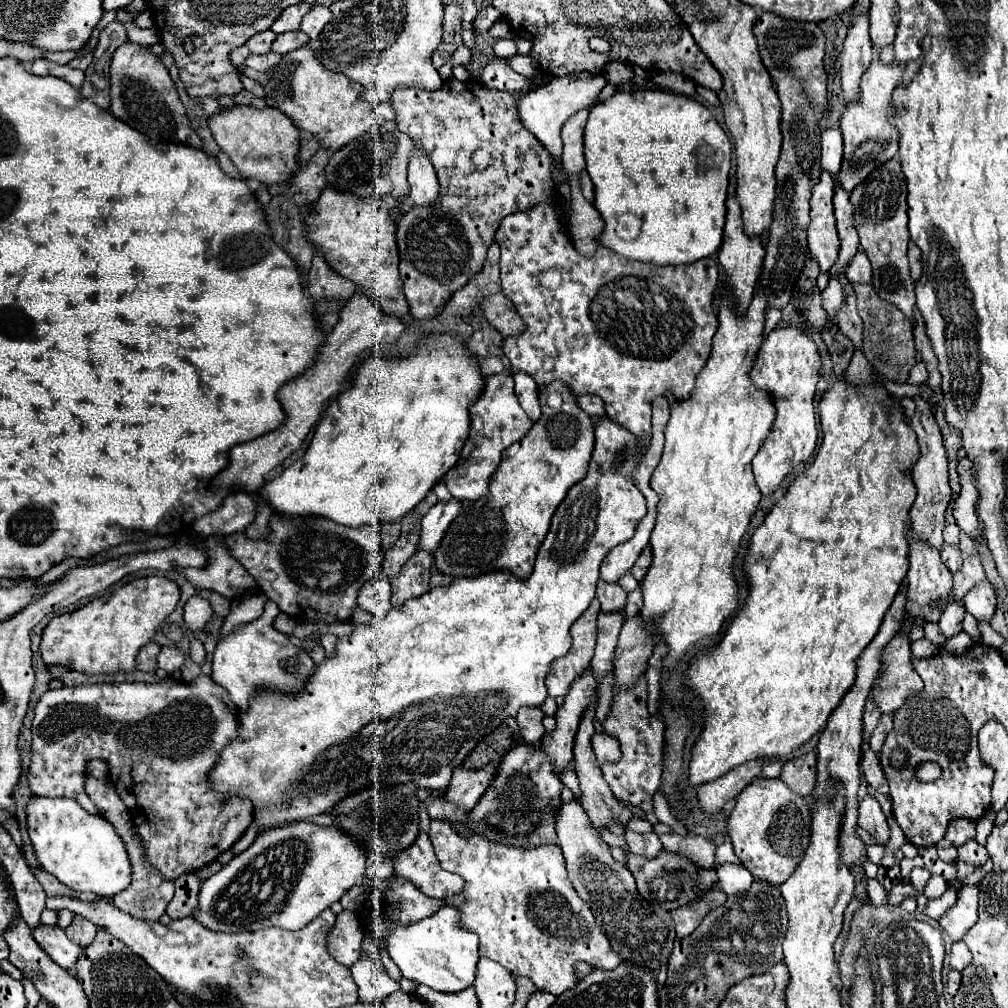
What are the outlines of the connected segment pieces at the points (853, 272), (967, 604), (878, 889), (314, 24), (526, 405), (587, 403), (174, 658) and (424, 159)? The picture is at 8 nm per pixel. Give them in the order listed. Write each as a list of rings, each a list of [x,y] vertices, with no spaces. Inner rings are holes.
[[[860,250],[848,264],[846,268],[846,278],[852,282],[852,284],[872,284],[872,266],[870,266],[870,260],[868,256]]]
[[[982,582],[974,586],[966,596],[964,596],[964,608],[970,612],[976,620],[990,622],[996,610],[996,594],[990,582]]]
[[[864,878],[864,882],[866,882],[868,896],[872,900],[872,906],[886,906],[888,892],[882,888],[882,884],[876,878]]]
[[[314,6],[304,18],[302,18],[302,26],[300,30],[306,32],[310,38],[318,38],[318,34],[322,32],[322,28],[328,24],[328,20],[332,18],[332,12],[326,6]]]
[[[514,372],[514,394],[522,406],[522,410],[530,416],[532,422],[540,418],[540,402],[538,402],[538,390],[534,380],[526,376],[526,372]]]
[[[576,396],[576,404],[588,414],[588,416],[602,416],[604,414],[604,404],[598,400],[598,396]]]
[[[174,646],[162,648],[162,650],[160,650],[160,654],[156,656],[156,664],[158,664],[158,668],[166,670],[168,674],[172,674],[172,672],[180,670],[182,662],[184,662],[184,654],[182,654],[178,648],[174,648]]]
[[[418,146],[410,154],[408,162],[408,184],[410,184],[410,200],[414,204],[430,204],[438,196],[438,180],[434,166],[424,150]]]

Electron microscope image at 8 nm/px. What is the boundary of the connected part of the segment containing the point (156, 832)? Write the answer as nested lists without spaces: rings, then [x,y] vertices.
[[[200,674],[190,682],[102,682],[48,690],[38,700],[32,722],[30,790],[34,796],[72,798],[86,812],[98,814],[94,802],[84,792],[84,776],[86,764],[92,758],[106,760],[110,764],[110,780],[134,818],[134,830],[142,838],[146,858],[166,880],[176,880],[180,874],[196,872],[214,862],[222,852],[230,850],[252,824],[250,800],[234,796],[228,802],[222,802],[214,796],[208,782],[208,772],[218,760],[218,750],[236,736],[236,716],[238,706],[230,700],[230,694],[206,674]]]

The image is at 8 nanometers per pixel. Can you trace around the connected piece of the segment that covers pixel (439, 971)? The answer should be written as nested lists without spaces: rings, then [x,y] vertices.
[[[444,906],[434,916],[410,924],[410,928],[396,928],[390,932],[390,958],[400,968],[402,976],[424,984],[436,992],[454,994],[474,984],[478,972],[478,936],[458,928],[458,908]]]

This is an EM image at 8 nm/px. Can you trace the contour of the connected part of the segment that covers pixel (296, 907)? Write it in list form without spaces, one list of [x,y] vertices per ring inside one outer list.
[[[296,822],[282,828],[270,828],[252,842],[242,854],[238,854],[230,864],[226,864],[218,874],[208,878],[198,894],[198,910],[194,918],[220,932],[242,932],[242,930],[262,930],[270,926],[280,926],[288,930],[300,930],[312,922],[322,910],[338,902],[346,890],[352,886],[368,884],[366,878],[368,854],[366,850],[338,826],[316,826],[312,822]]]

